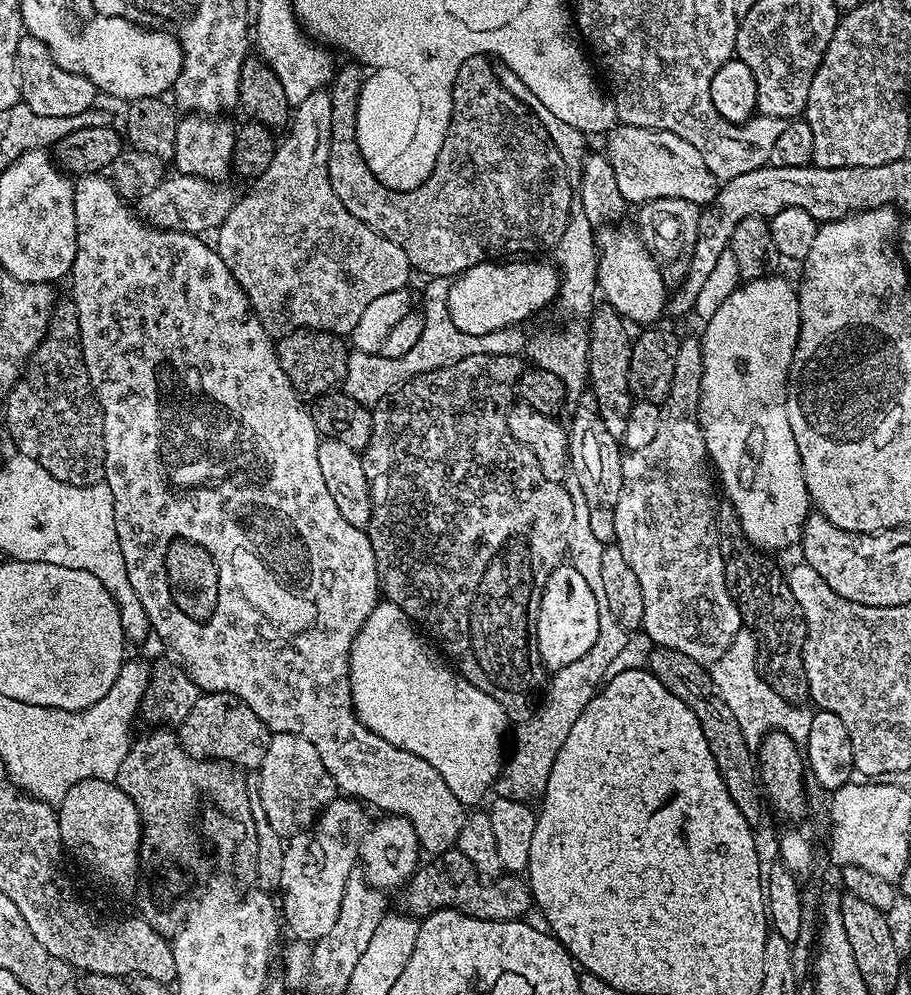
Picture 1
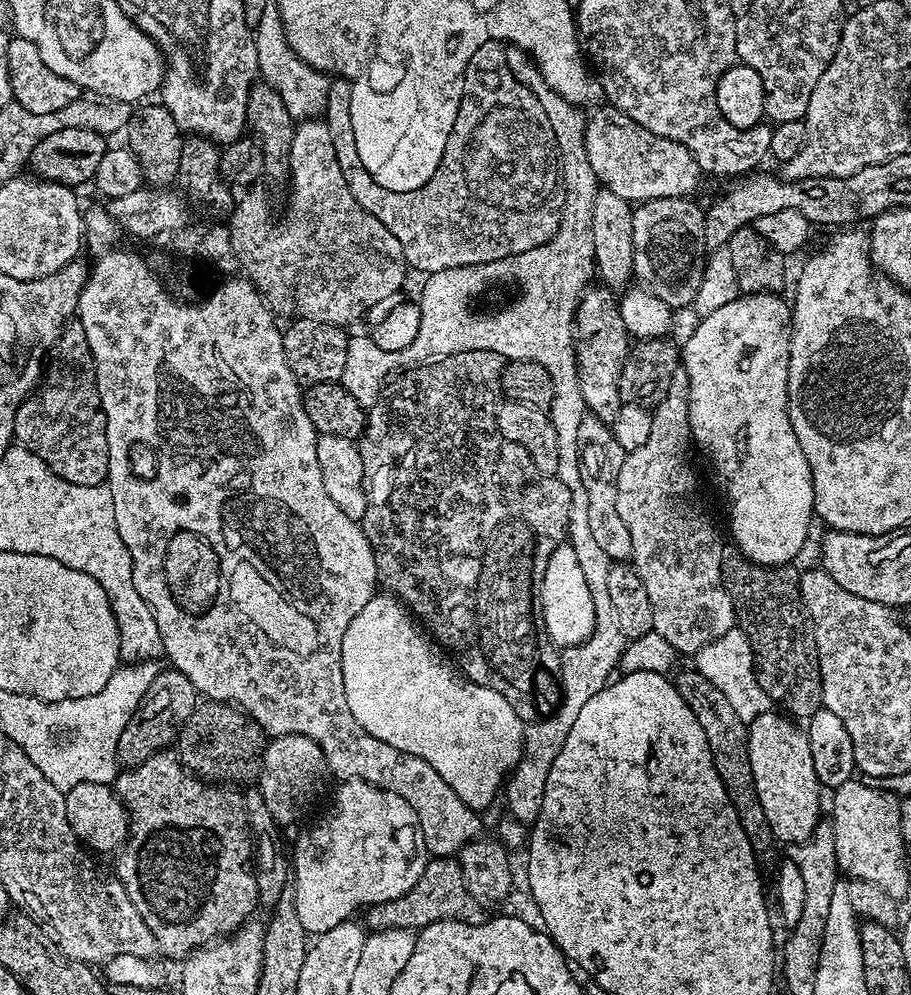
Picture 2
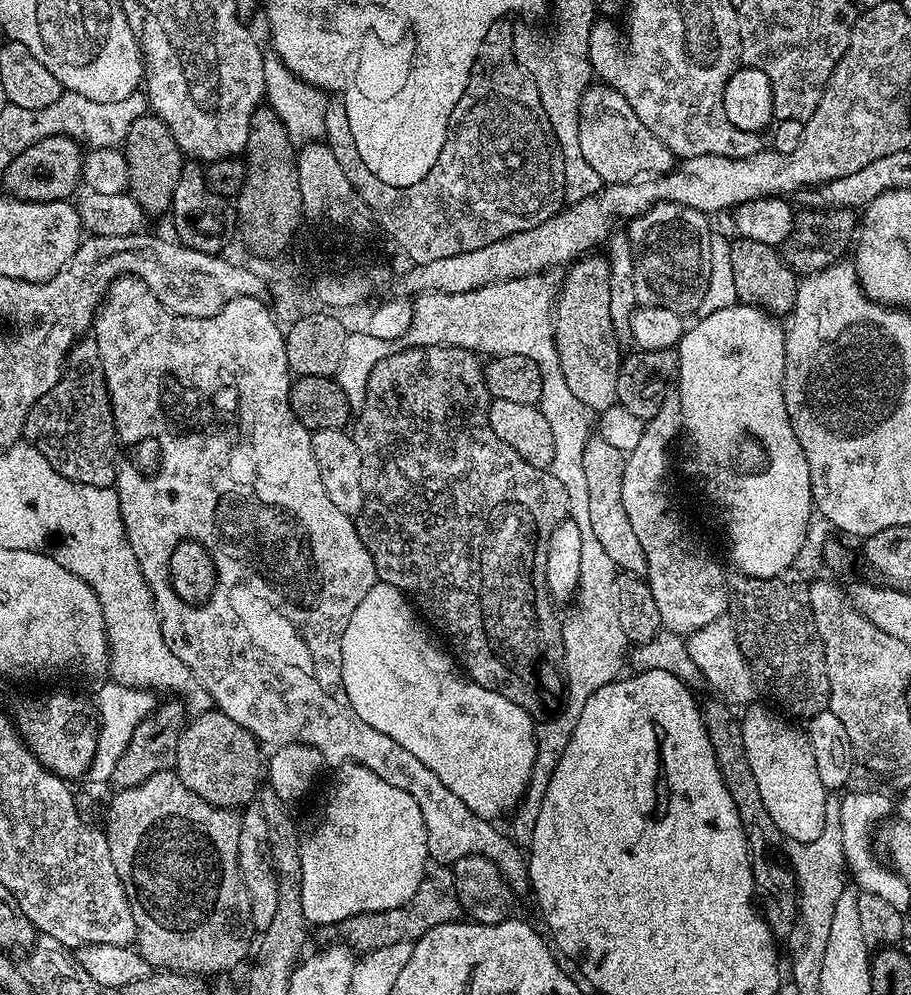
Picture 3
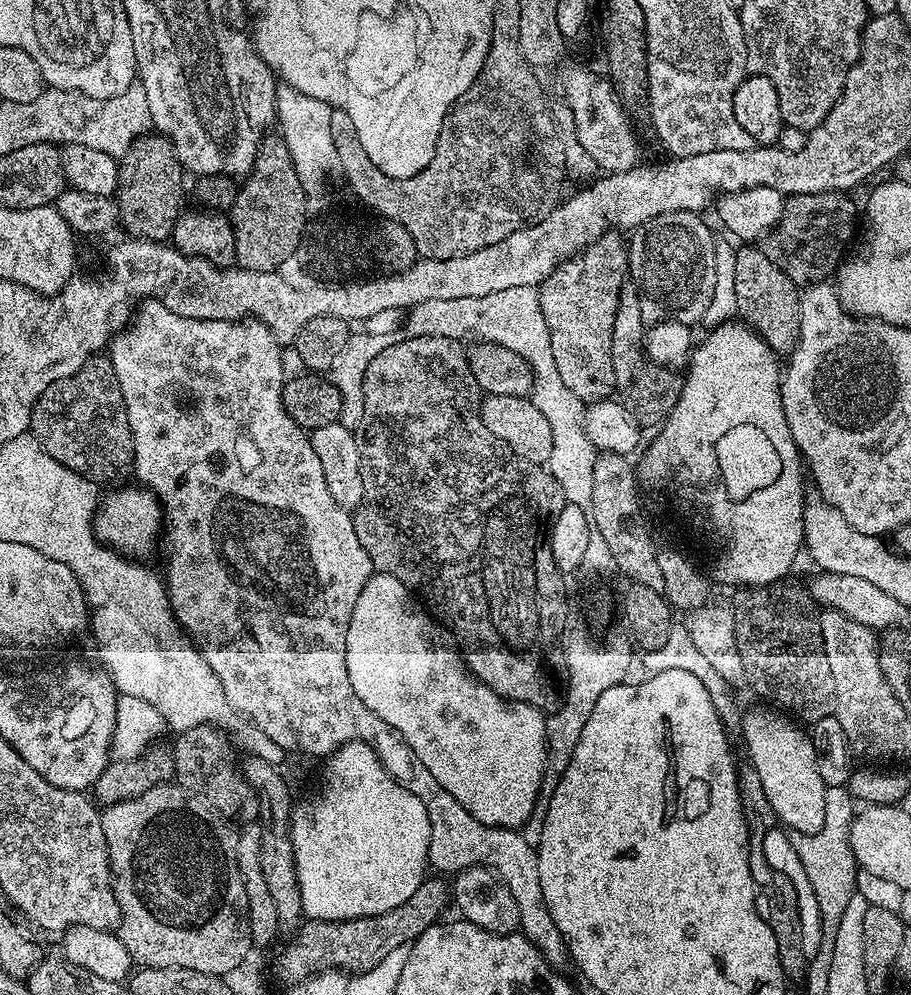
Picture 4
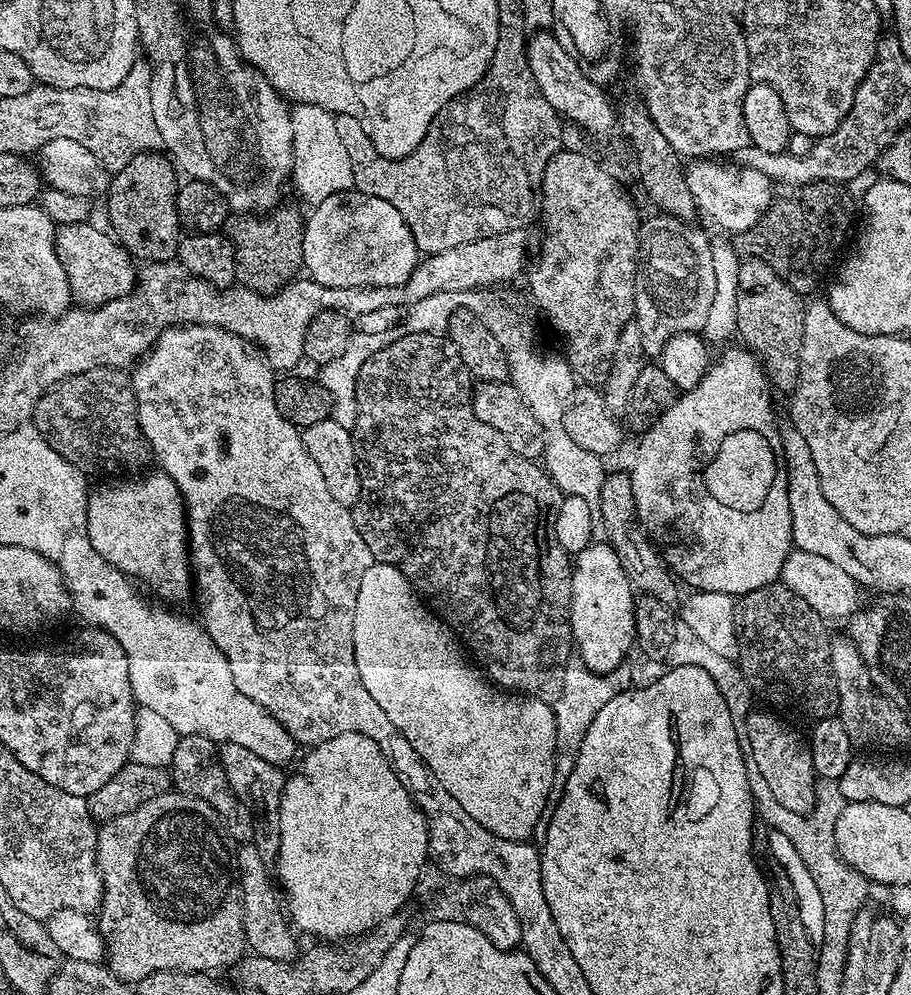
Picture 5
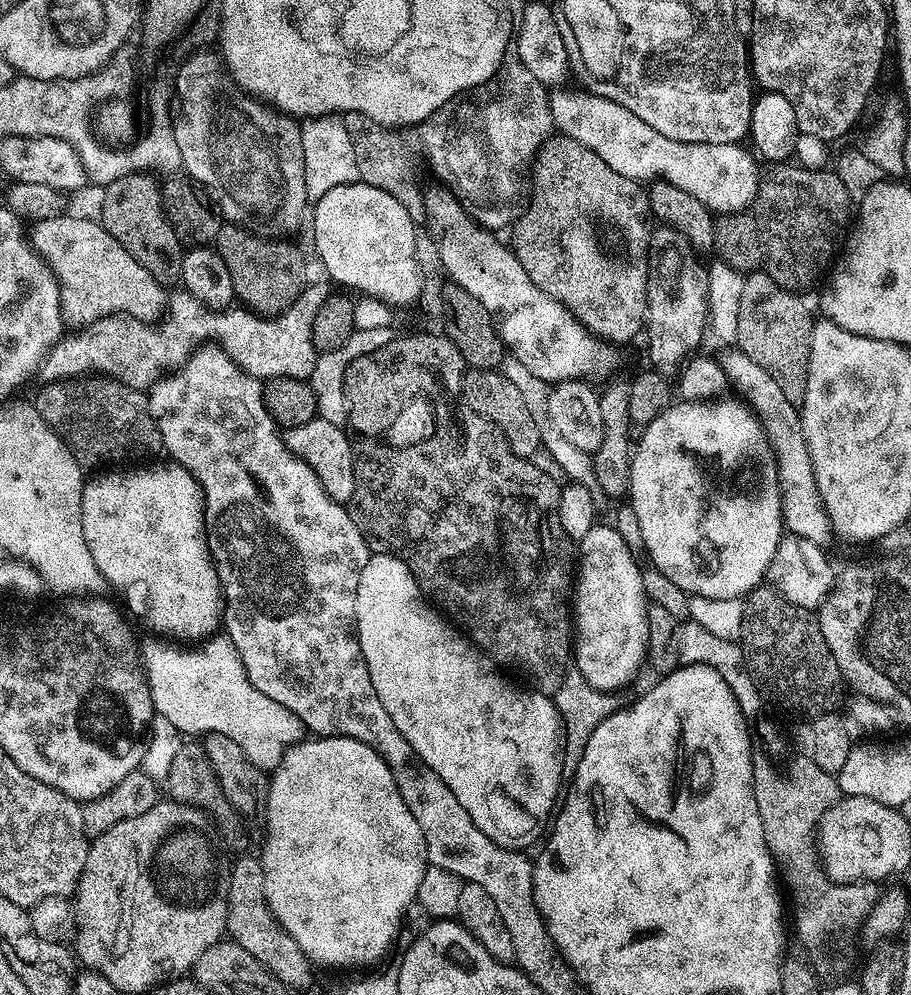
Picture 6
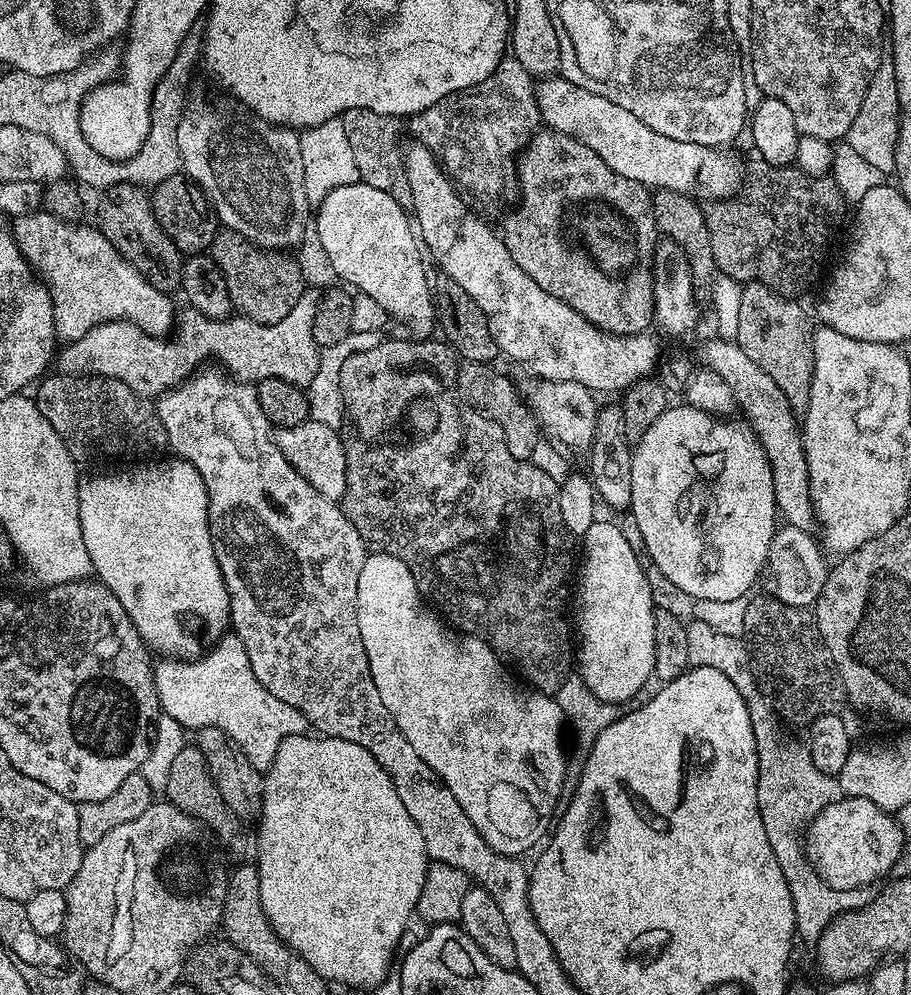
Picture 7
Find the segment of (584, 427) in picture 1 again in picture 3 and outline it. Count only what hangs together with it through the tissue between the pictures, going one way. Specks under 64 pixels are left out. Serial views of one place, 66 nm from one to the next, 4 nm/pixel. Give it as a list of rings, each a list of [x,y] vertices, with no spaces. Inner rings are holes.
[[[600,435],[591,437],[586,446],[586,454],[582,456],[582,466],[586,470],[586,487],[590,493],[590,530],[594,530],[598,542],[602,542],[602,550],[606,550],[617,569],[624,574],[644,574],[648,571],[646,554],[642,550],[642,542],[634,534],[634,526],[630,526],[630,518],[626,518],[626,509],[622,506],[622,476],[624,474],[625,453],[618,450],[618,446],[610,446]]]

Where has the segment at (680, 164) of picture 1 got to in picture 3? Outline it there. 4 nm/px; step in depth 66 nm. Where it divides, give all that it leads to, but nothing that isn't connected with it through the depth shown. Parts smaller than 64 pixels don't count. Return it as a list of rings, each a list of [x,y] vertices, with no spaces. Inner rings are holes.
[[[599,82],[585,88],[580,97],[578,142],[582,146],[582,158],[590,162],[594,174],[605,185],[634,184],[645,178],[667,176],[674,168],[672,151],[642,126],[638,114],[630,110],[630,102]]]

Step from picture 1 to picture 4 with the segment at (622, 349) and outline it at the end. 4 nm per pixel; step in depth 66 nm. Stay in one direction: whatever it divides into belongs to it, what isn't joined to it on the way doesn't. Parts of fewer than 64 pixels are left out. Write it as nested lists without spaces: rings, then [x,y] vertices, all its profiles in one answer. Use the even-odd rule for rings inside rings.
[[[616,230],[605,232],[583,252],[558,265],[538,285],[542,318],[546,318],[546,326],[550,330],[550,350],[554,350],[554,366],[558,366],[562,382],[566,382],[566,390],[582,402],[609,399],[615,393],[612,391],[618,388],[610,354],[610,334],[614,334],[614,316],[618,314],[620,291],[624,289],[629,275],[628,246],[625,237],[620,236],[623,235]]]

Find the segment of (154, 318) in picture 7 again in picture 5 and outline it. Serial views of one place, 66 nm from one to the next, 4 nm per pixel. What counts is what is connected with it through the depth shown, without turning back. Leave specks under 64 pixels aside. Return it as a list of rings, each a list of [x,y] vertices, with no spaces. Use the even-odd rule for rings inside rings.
[[[85,222],[61,224],[56,230],[56,253],[62,262],[62,270],[66,270],[72,299],[80,306],[95,306],[117,300],[131,293],[138,284],[138,268],[135,268],[137,265],[133,257],[124,251],[115,236],[101,228],[95,228],[92,222]]]

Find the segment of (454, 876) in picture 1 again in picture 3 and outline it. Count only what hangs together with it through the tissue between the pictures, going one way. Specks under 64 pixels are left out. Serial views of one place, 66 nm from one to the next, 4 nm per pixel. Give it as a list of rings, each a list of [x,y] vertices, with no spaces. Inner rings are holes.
[[[436,866],[425,875],[418,890],[414,890],[414,898],[410,898],[410,902],[402,902],[402,906],[394,906],[394,910],[354,914],[350,918],[339,920],[335,926],[325,927],[323,932],[325,941],[341,940],[353,953],[363,954],[382,950],[382,946],[394,946],[394,942],[415,942],[422,938],[422,934],[434,930],[434,926],[455,924],[461,916],[462,909],[452,869]]]

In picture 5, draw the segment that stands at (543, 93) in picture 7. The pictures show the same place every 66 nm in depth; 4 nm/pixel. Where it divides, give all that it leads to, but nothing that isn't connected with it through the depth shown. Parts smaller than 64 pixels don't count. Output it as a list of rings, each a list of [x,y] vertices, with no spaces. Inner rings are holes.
[[[700,158],[687,165],[686,175],[690,194],[694,194],[697,209],[703,215],[705,212],[718,227],[725,228],[728,234],[750,230],[772,205],[773,182],[766,178],[766,174],[758,174],[758,170],[753,168],[720,163],[724,162],[716,158]]]

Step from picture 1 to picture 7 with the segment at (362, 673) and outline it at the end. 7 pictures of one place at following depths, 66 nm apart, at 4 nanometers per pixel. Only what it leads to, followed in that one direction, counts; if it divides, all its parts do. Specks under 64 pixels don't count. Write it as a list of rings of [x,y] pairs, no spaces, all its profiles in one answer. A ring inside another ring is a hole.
[[[381,552],[365,555],[362,574],[358,574],[356,609],[366,658],[370,662],[372,681],[374,686],[378,686],[378,694],[382,694],[382,702],[386,702],[386,710],[394,718],[396,729],[403,734],[406,742],[410,742],[410,746],[414,746],[414,750],[418,750],[418,758],[422,758],[422,762],[426,762],[426,766],[430,766],[430,770],[434,770],[436,779],[447,786],[450,794],[454,794],[454,798],[458,798],[458,806],[462,806],[466,818],[470,818],[470,822],[474,822],[478,834],[482,834],[484,841],[495,852],[500,852],[503,856],[523,857],[523,852],[530,851],[536,843],[539,845],[549,835],[550,825],[557,815],[556,804],[561,803],[560,791],[568,769],[568,760],[563,744],[564,736],[566,740],[566,721],[558,702],[549,693],[537,692],[528,686],[520,688],[521,681],[519,679],[512,680],[513,673],[490,646],[483,644],[477,636],[461,634],[457,629],[445,623],[421,596],[416,579],[412,577],[412,571],[406,566],[406,562],[402,562],[398,558],[387,556]]]

